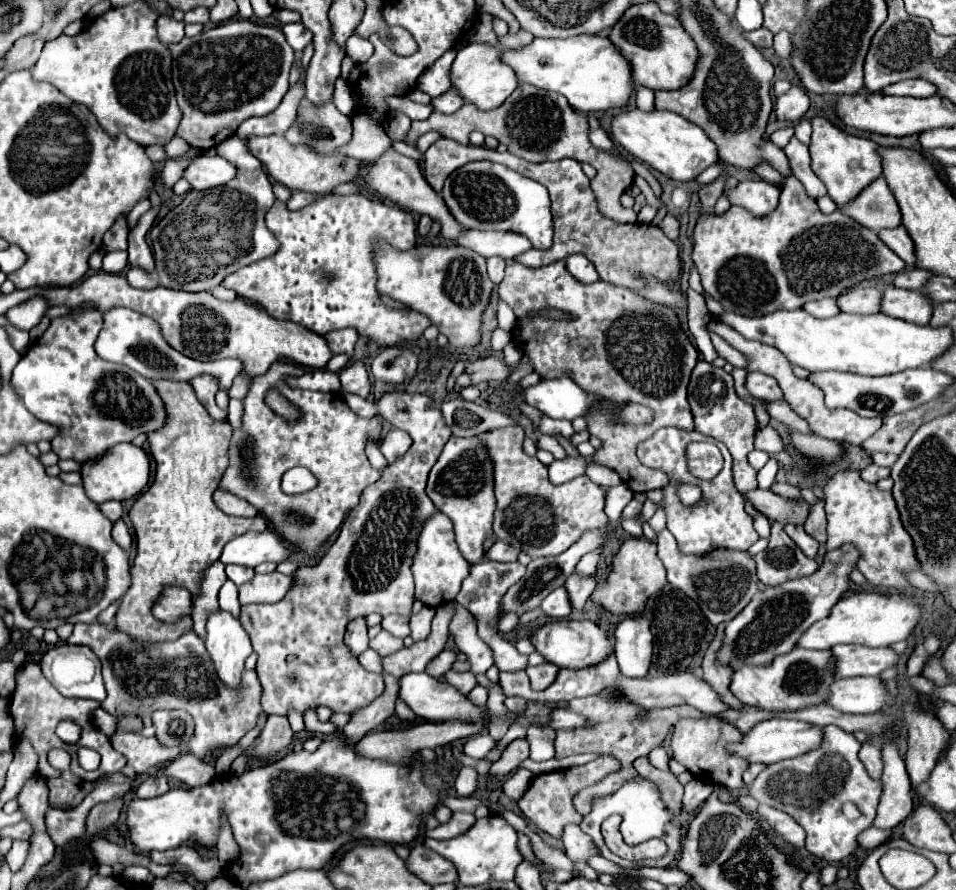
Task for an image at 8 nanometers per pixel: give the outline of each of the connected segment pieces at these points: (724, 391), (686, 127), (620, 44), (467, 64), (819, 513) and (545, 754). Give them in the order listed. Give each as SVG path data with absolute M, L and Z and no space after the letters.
M700 360L692 370L692 378L688 384L688 402L692 408L696 432L704 436L712 436L718 442L724 442L730 450L734 464L732 464L732 478L738 492L746 492L757 487L757 471L748 466L746 454L754 450L754 434L758 430L758 422L754 416L754 408L738 400L734 392L734 380L722 368L714 368L712 364Z
M638 108L622 112L612 118L610 122L610 138L616 146L632 154L634 158L646 162L650 168L662 172L668 178L690 182L694 180L702 170L716 164L716 146L706 138L704 130L696 124L688 122L686 118L666 112L666 110L650 110L642 112Z
M656 2L630 6L614 24L608 38L628 60L636 86L646 86L650 90L678 90L690 80L694 58L698 54L694 40L686 34L680 20L672 14L664 14Z
M466 44L452 68L450 68L450 82L452 88L470 104L474 104L478 110L494 110L498 106L502 106L502 102L514 92L514 88L518 86L516 82L516 74L514 70L510 70L510 66L506 66L500 58L498 58L500 50L486 46L486 44Z
M820 500L816 506L810 508L810 514L806 518L804 530L820 544L826 542L826 514L824 514L824 500Z
M530 726L526 738L530 742L530 758L534 762L544 762L544 760L552 758L554 748L552 748L552 730L550 728Z

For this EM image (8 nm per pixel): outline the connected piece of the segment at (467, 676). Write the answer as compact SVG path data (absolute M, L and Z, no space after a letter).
M448 670L446 672L446 680L448 680L448 684L452 684L456 690L460 690L462 694L468 694L478 682L476 682L476 676L474 674L470 674L470 672L452 672L452 670Z

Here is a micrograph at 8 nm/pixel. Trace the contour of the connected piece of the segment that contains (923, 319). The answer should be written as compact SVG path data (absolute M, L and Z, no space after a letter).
M888 286L882 292L880 312L918 326L928 326L932 318L932 304L918 290L902 290L902 288Z

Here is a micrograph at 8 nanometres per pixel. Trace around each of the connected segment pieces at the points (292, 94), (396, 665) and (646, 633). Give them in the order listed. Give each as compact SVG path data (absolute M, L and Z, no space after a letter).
M296 82L274 112L263 118L249 118L239 126L235 134L247 143L250 136L284 133L296 120L297 108L302 96L304 96L304 84Z
M442 604L436 608L436 616L432 620L430 638L414 642L414 646L404 648L398 654L386 656L382 659L385 672L400 679L404 674L422 672L428 664L430 656L442 652L448 644L448 622L450 622L450 606Z
M642 614L624 616L614 630L614 638L614 652L620 672L630 678L646 676L652 658L650 620Z

